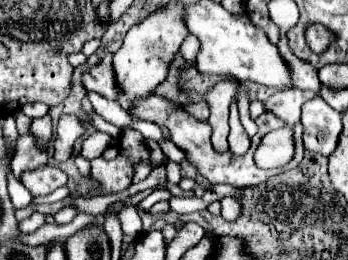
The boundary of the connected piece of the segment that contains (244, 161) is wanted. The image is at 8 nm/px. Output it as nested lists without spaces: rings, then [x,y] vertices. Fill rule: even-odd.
[[[149,96],[149,100],[141,100],[141,104],[137,104],[137,108],[133,108],[131,116],[139,118],[139,120],[151,120],[155,122],[157,126],[165,126],[171,134],[171,140],[181,148],[185,150],[187,158],[197,166],[197,170],[211,182],[211,184],[229,184],[229,186],[255,186],[255,184],[261,184],[265,182],[269,176],[275,176],[283,170],[291,170],[291,168],[297,168],[301,158],[303,158],[303,140],[301,140],[301,124],[295,126],[295,156],[293,160],[285,166],[285,168],[275,168],[275,170],[261,170],[255,166],[253,162],[253,154],[255,154],[255,148],[257,144],[261,142],[261,138],[271,132],[271,130],[277,130],[277,128],[283,128],[285,122],[269,112],[263,112],[259,118],[257,118],[257,126],[259,126],[259,132],[251,138],[251,148],[245,156],[231,156],[229,152],[225,154],[217,154],[211,146],[211,126],[207,122],[199,122],[197,118],[193,118],[191,114],[187,114],[185,110],[181,110],[173,100],[165,98],[165,96]]]

